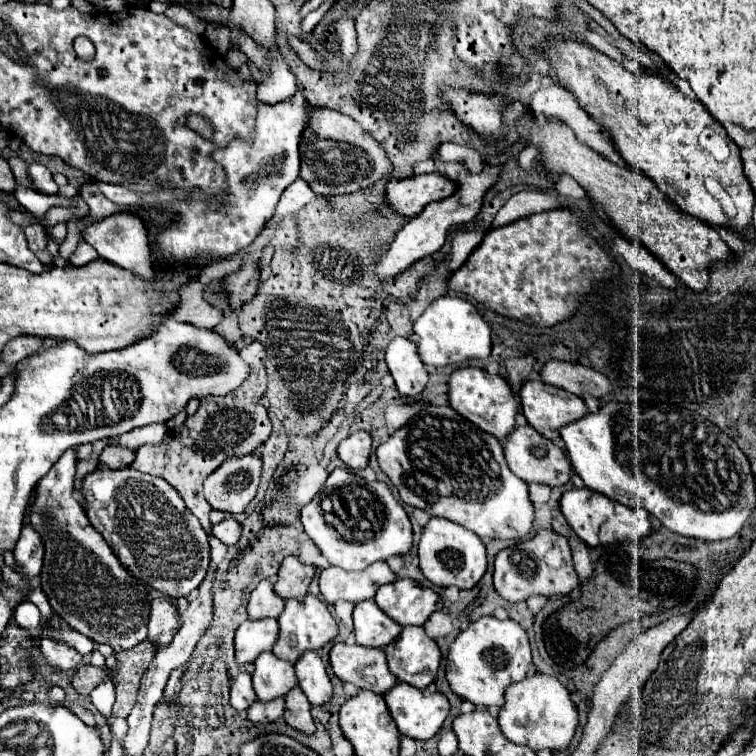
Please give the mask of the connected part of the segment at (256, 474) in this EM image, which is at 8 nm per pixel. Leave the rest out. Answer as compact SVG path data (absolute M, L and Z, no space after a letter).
M256 454L232 456L204 480L206 500L214 510L244 512L256 496L262 476L262 458Z

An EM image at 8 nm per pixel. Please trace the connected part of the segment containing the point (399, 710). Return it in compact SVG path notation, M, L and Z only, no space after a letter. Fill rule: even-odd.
M398 682L386 696L384 696L388 710L400 730L400 734L414 738L414 740L430 740L444 724L448 712L450 712L450 704L448 698L440 692L432 692L432 690L420 690L414 688L406 682Z

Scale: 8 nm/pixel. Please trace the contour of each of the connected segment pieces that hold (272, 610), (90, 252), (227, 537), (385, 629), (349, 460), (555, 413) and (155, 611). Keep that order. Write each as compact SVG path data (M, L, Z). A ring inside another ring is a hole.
M262 580L250 596L248 616L250 620L262 618L278 618L284 610L284 600L274 592L270 580Z
M80 242L80 244L74 248L72 254L74 254L74 256L70 258L70 264L74 264L74 266L86 266L88 262L92 262L92 260L98 258L98 252L96 252L90 244L86 244L86 242Z
M226 518L226 520L222 520L220 524L216 524L214 528L212 528L212 532L224 542L224 544L236 544L238 540L240 540L240 536L242 536L242 526L240 526L240 522L236 522L234 518Z
M362 600L354 606L354 634L356 644L368 648L384 648L388 646L398 634L402 626L386 616L374 600Z
M360 430L360 432L352 432L346 440L340 442L338 458L352 470L360 470L368 466L370 450L372 450L372 436L370 432Z
M526 382L520 390L520 404L528 424L550 440L560 438L560 428L588 414L580 396L554 388L546 382Z
M168 598L152 600L150 620L148 620L148 640L152 640L158 648L172 642L172 636L180 628L178 608Z

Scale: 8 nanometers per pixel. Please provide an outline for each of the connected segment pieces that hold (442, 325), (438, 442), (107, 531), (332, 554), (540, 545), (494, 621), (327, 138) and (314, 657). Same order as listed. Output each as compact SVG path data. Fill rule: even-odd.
M442 296L434 300L424 314L414 322L414 334L418 336L418 350L426 366L444 368L460 364L468 358L488 358L492 350L492 332L480 312L464 298Z
M430 406L416 414L404 428L396 430L386 444L376 448L380 468L386 472L390 482L398 488L400 498L426 510L430 516L452 520L480 538L502 538L518 540L524 538L534 522L534 508L528 498L528 484L512 474L504 460L502 444L492 434L480 430L470 420L460 416L450 406Z
M130 466L122 470L96 468L84 476L82 492L90 524L138 580L170 598L188 596L198 588L210 564L208 536L166 480L142 474Z
M336 468L326 486L300 512L304 532L316 542L332 566L344 570L364 570L372 562L386 560L394 554L408 554L412 548L412 524L402 504L392 496L384 482L366 482L352 470ZM326 498L332 502L334 520L328 520Z
M540 530L532 540L518 542L516 546L498 552L496 562L494 562L494 586L496 586L498 594L508 602L524 602L530 596L550 598L550 596L570 594L574 588L580 586L580 580L578 580L578 574L572 566L572 552L570 552L568 540L560 534L556 534L554 530ZM552 546L558 546L564 554L564 566L562 568L550 568L544 562L544 554Z
M486 616L472 622L452 642L446 664L446 678L452 692L472 702L474 706L502 706L506 686L524 680L530 666L532 654L526 630L514 620Z
M312 110L310 124L300 142L300 176L310 184L314 194L342 196L364 190L392 172L392 162L384 148L356 120L336 110Z
M306 652L302 660L296 664L296 676L302 692L310 700L312 706L320 708L332 698L332 682L326 674L322 658L316 652Z

